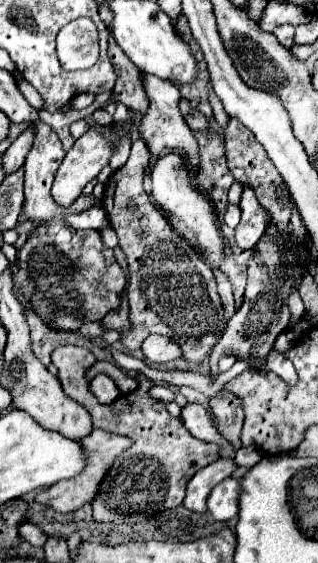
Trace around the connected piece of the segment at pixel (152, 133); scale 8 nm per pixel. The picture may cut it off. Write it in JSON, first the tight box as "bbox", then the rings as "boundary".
{"bbox":[141,75,201,171],"boundary":[[[145,75],[143,77],[145,83],[145,91],[149,95],[149,111],[143,115],[143,123],[141,123],[141,135],[149,147],[151,153],[155,155],[163,155],[165,151],[181,151],[181,155],[185,157],[185,163],[193,169],[199,171],[201,169],[201,159],[199,159],[199,147],[197,147],[197,139],[193,135],[193,131],[187,127],[181,111],[179,111],[179,89],[163,79],[157,79],[153,75]]]}

